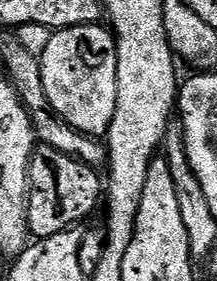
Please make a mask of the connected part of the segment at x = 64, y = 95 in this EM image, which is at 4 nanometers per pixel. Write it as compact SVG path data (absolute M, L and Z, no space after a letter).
M107 26L71 27L48 36L44 52L38 56L42 85L50 105L75 130L107 136L116 108L116 41Z

